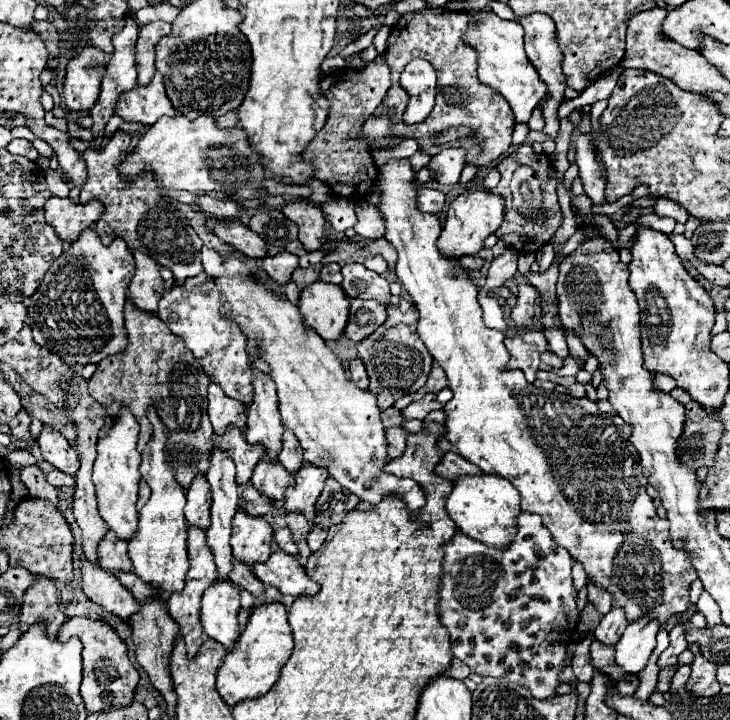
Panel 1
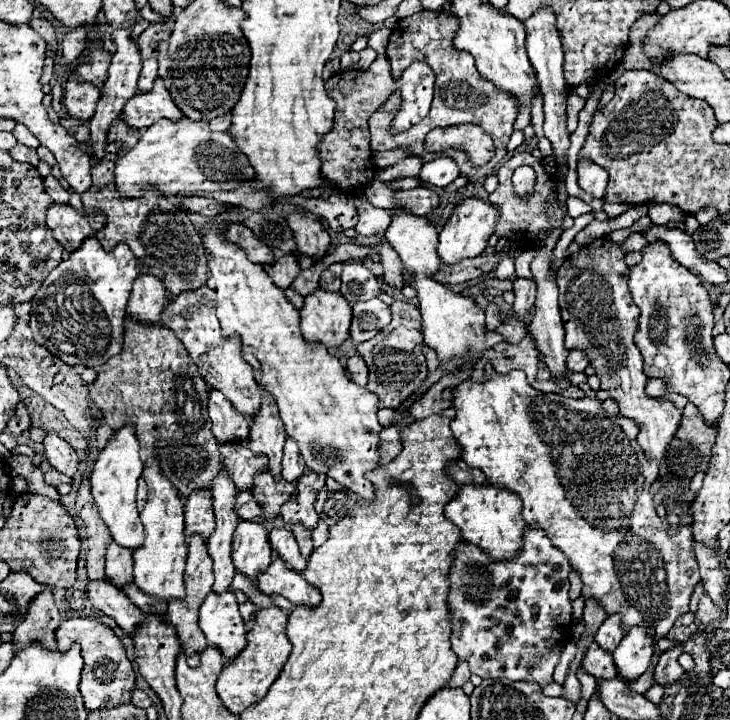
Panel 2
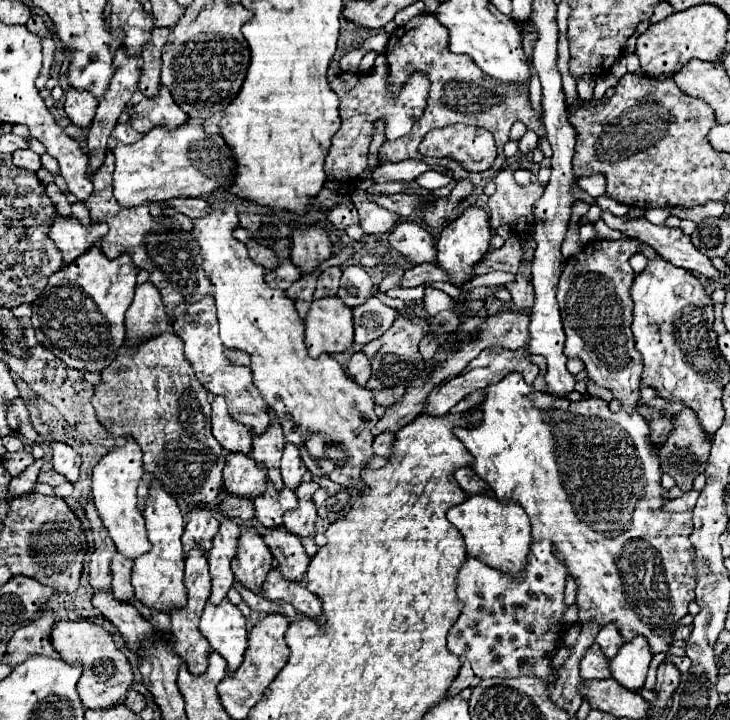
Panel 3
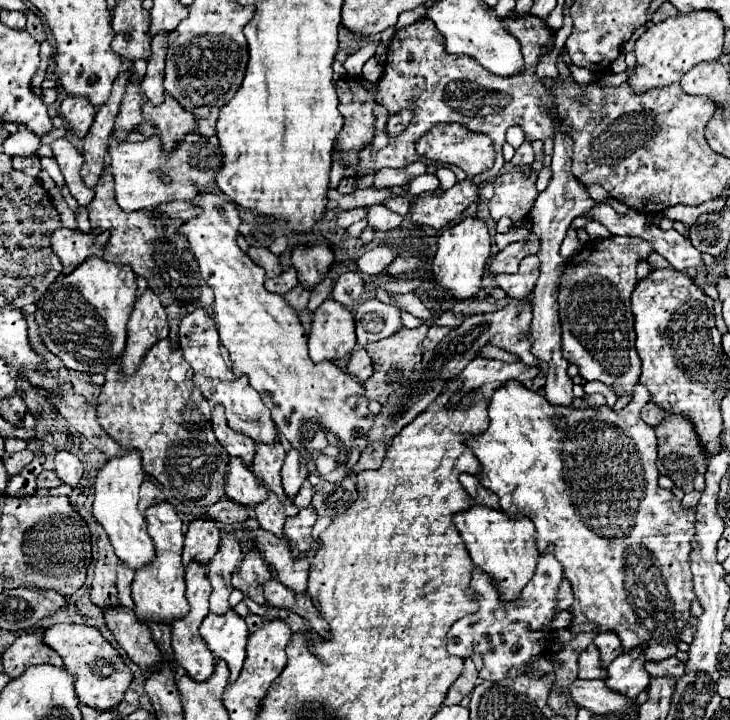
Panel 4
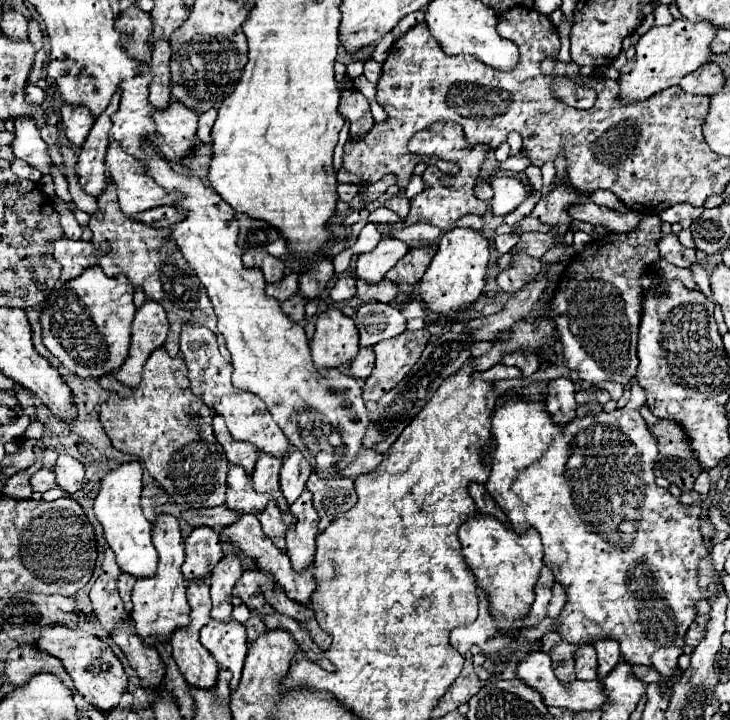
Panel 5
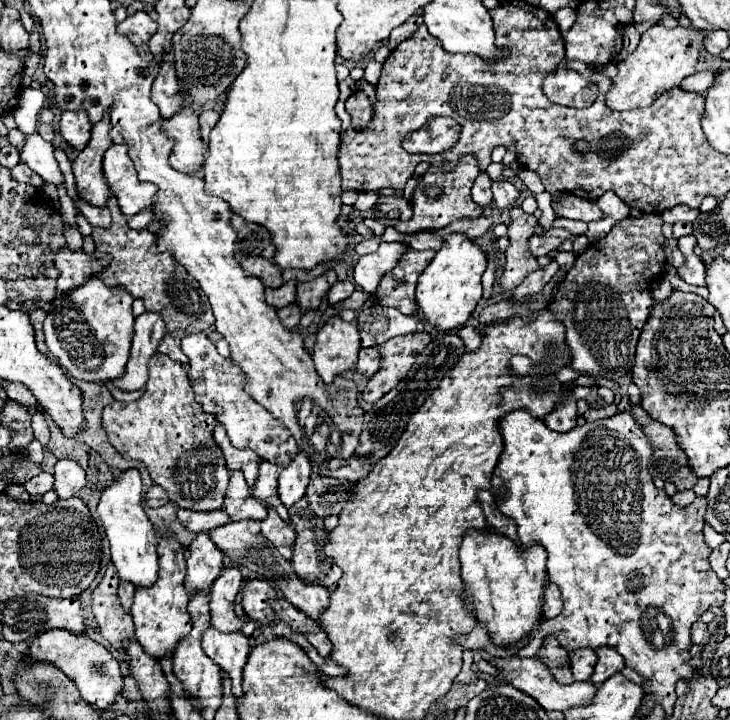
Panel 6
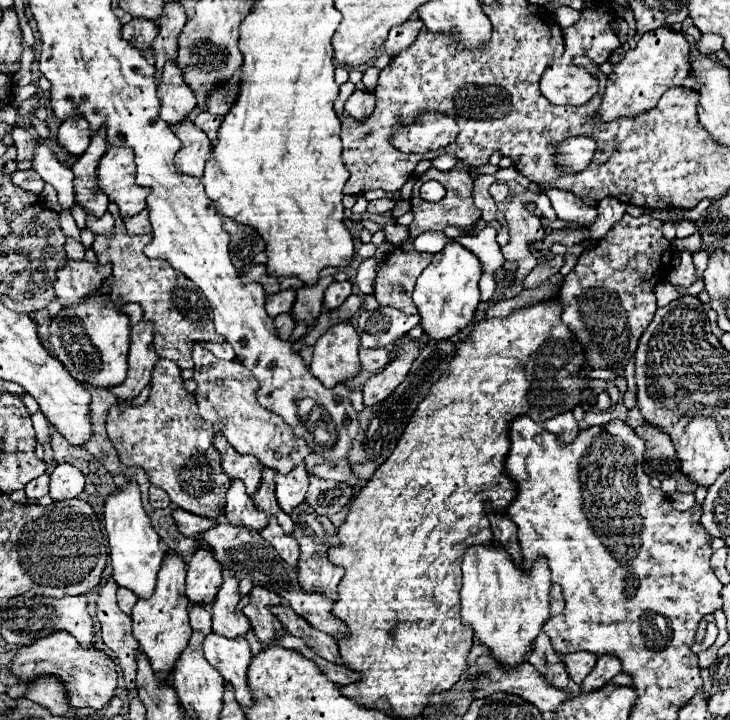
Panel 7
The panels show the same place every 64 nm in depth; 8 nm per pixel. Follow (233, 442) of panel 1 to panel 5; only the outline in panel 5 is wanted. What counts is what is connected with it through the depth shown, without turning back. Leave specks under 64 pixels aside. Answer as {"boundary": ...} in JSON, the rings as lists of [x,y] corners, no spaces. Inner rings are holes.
{"boundary":[[[230,468],[228,472],[228,490],[226,490],[226,508],[238,514],[258,514],[266,508],[270,496],[258,494],[252,488],[250,476],[246,476],[244,468]]]}

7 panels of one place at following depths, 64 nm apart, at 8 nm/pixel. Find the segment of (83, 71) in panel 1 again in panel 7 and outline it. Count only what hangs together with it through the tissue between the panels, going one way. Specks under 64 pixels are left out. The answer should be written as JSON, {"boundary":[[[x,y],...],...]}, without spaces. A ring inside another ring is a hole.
{"boundary":[[[80,116],[64,120],[64,124],[60,124],[58,136],[56,136],[58,144],[62,148],[66,148],[72,156],[80,156],[88,148],[90,138],[92,138],[92,132],[88,128],[88,122]]]}

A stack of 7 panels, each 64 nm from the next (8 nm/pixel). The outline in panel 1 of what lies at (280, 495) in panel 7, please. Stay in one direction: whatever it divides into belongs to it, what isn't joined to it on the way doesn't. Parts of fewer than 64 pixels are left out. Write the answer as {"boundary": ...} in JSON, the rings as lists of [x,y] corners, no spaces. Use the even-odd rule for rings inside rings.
{"boundary":[[[288,428],[284,430],[282,452],[280,452],[280,464],[282,464],[290,474],[296,474],[296,472],[304,466],[300,442],[296,440],[296,436],[292,436],[292,432],[288,432]]]}

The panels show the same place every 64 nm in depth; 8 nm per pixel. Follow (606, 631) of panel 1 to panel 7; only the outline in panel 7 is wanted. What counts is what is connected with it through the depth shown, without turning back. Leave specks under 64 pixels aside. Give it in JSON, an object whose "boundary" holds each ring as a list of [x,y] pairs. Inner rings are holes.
{"boundary":[[[602,656],[602,658],[598,658],[594,670],[584,678],[584,682],[582,682],[580,688],[586,694],[588,692],[594,692],[594,690],[600,690],[618,672],[620,672],[620,660],[614,660],[612,656]]]}

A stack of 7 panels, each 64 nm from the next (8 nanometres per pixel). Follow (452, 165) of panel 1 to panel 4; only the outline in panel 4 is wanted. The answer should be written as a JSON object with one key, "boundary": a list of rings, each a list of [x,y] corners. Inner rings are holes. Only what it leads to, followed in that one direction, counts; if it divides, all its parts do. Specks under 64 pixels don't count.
{"boundary":[[[422,174],[422,176],[416,176],[410,180],[408,184],[408,194],[412,196],[418,196],[418,194],[424,194],[424,192],[430,192],[430,190],[436,190],[440,186],[438,178],[432,176],[432,174]]]}

